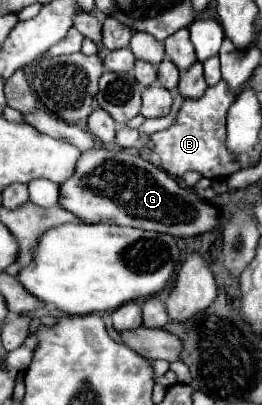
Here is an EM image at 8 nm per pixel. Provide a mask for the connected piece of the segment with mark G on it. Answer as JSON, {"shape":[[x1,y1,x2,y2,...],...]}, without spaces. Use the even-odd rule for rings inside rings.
{"shape":[[91,149,81,153,75,175,59,185,59,207,77,215,85,225,115,223,173,237,195,237,211,231,217,223,217,209,211,203,201,201,175,177,129,151]]}

